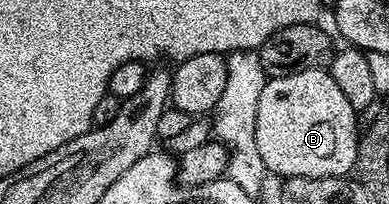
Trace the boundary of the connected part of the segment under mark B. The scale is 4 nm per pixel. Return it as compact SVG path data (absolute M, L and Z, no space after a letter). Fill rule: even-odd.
M329 69L305 70L279 78L267 77L256 106L255 140L260 160L271 175L287 178L341 178L355 169L360 137L359 115L348 104L344 91L332 80Z

